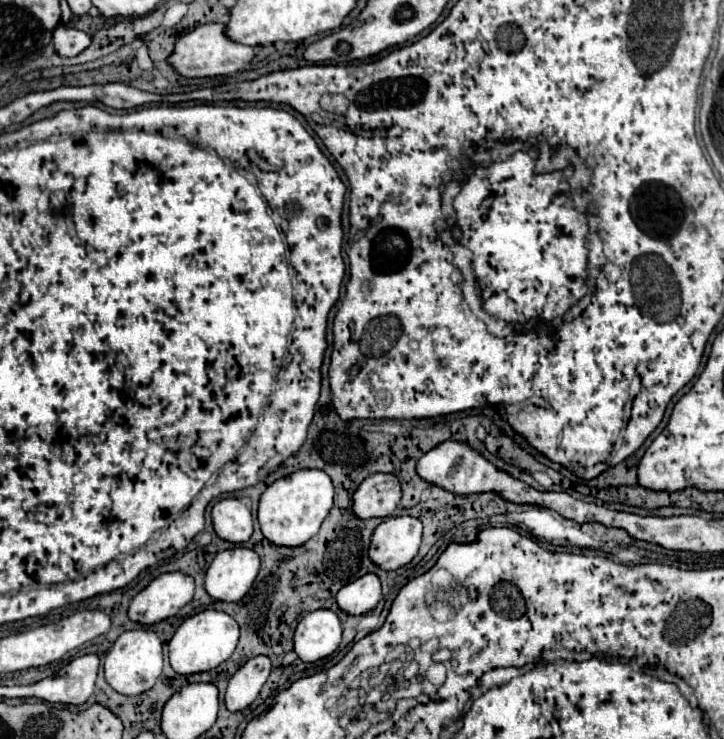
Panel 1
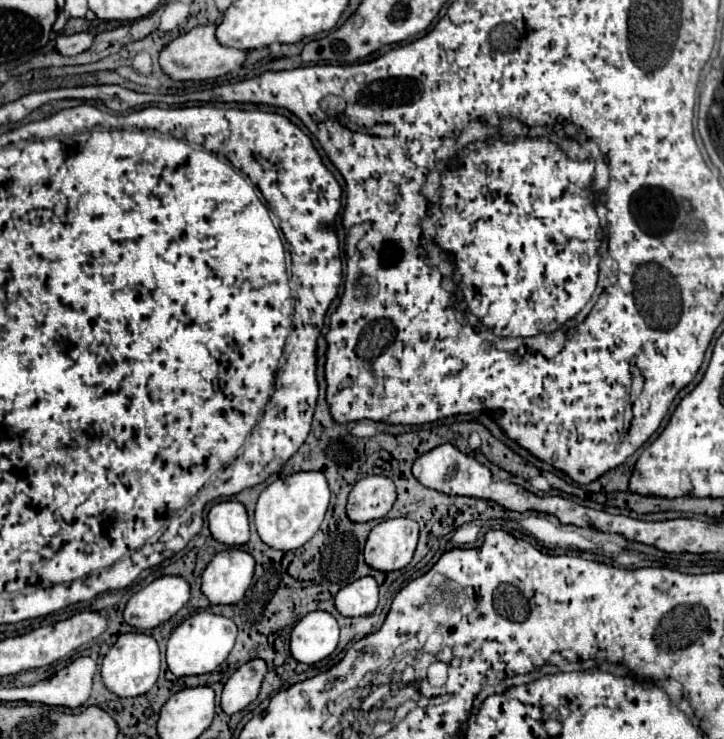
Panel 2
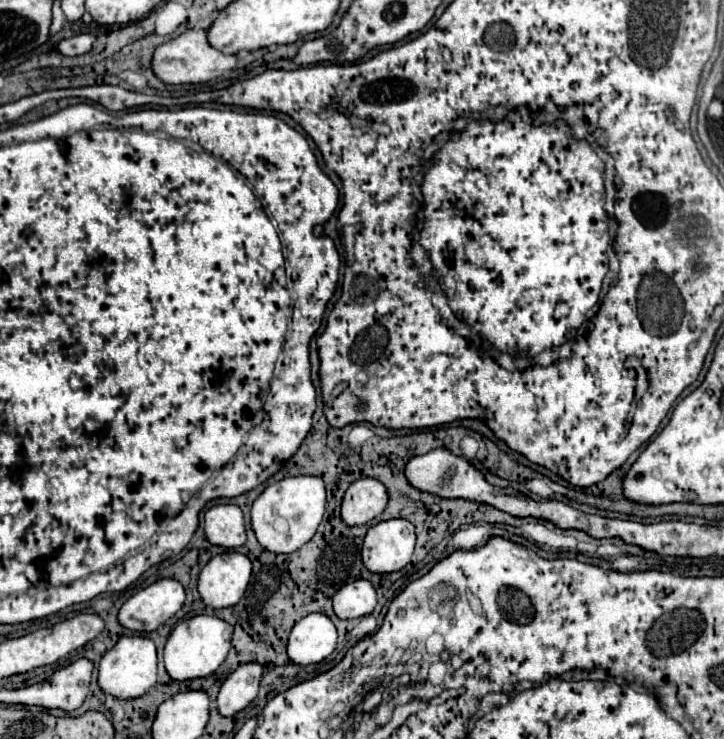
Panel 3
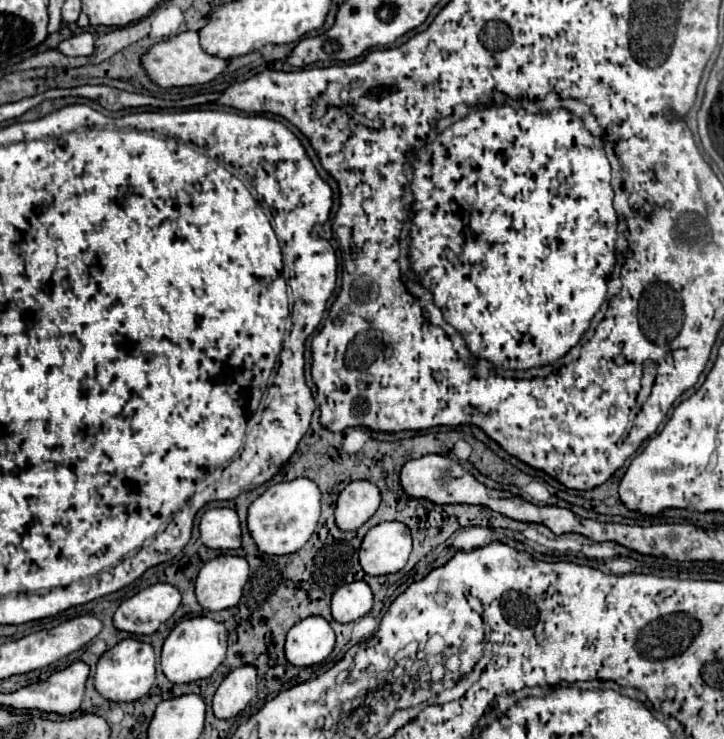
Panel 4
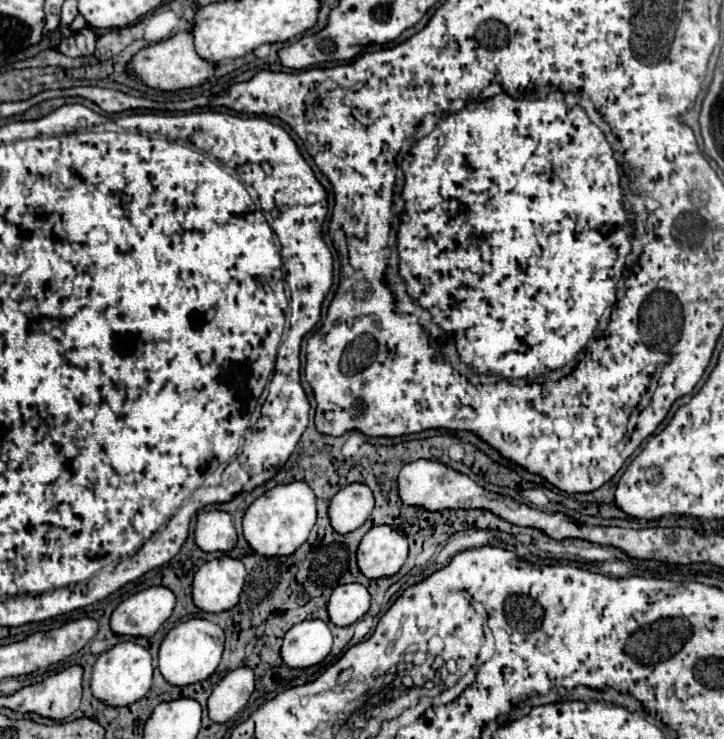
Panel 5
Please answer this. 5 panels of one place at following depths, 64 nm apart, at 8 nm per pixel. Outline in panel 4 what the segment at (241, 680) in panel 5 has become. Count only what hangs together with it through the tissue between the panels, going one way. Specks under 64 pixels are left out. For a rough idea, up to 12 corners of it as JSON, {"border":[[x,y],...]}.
{"border":[[254,666],[232,670],[218,686],[216,718],[234,718],[256,696]]}

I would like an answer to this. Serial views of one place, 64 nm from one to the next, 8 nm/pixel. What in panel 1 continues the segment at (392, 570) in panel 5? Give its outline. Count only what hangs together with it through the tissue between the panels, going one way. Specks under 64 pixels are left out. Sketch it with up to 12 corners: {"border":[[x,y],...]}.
{"border":[[384,520],[370,558],[382,570],[406,566],[420,550],[422,522]]}

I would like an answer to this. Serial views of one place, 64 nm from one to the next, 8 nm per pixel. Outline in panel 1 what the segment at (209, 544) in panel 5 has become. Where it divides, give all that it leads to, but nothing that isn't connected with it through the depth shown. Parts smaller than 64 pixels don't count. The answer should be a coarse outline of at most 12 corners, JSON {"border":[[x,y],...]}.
{"border":[[238,498],[212,508],[214,530],[240,544],[254,532],[252,510]]}

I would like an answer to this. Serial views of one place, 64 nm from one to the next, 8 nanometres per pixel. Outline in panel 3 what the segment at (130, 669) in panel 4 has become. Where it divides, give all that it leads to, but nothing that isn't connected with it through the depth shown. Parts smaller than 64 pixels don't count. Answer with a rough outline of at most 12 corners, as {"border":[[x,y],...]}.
{"border":[[122,636],[100,660],[98,684],[116,698],[156,684],[150,638]]}

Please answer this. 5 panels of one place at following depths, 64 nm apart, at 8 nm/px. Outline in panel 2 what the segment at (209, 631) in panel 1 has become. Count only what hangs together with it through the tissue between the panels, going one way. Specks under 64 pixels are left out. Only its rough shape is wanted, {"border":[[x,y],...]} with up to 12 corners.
{"border":[[200,612],[170,636],[174,676],[216,670],[232,652],[236,624]]}

